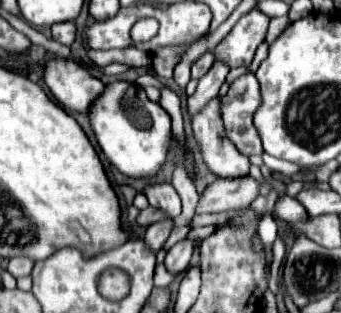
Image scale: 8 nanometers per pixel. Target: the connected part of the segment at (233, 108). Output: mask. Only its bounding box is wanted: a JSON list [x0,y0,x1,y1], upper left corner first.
[220,73,262,155]

